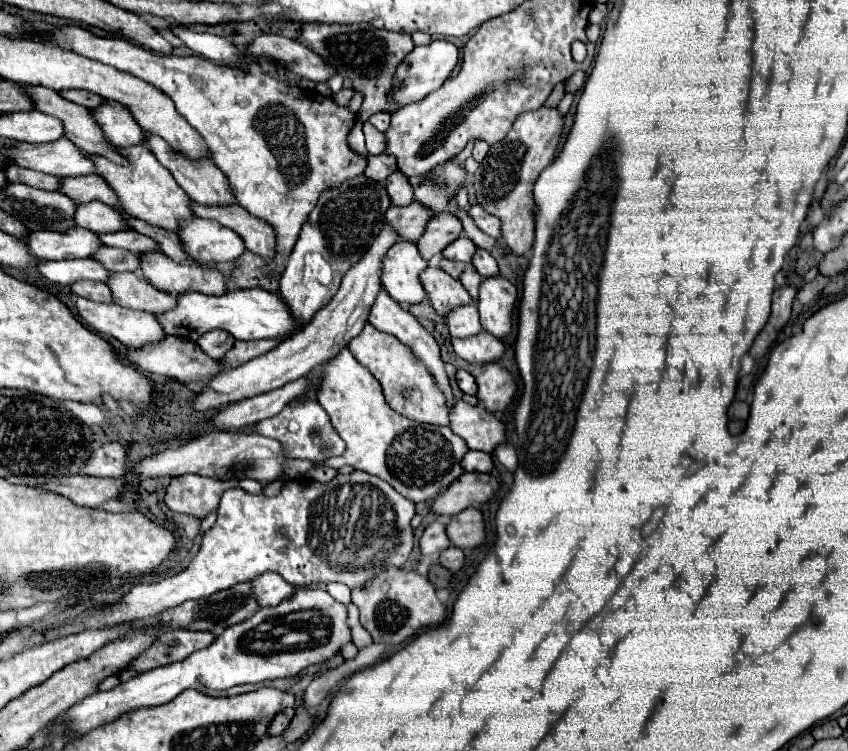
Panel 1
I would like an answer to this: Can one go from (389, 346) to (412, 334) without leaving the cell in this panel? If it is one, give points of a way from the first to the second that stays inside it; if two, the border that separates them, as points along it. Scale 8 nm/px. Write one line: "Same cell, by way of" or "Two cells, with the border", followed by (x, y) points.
Two cells, with the border (368, 321), (377, 330), (392, 334), (405, 344), (406, 347), (409, 347), (410, 351), (429, 369), (430, 375), (434, 376), (437, 383)

